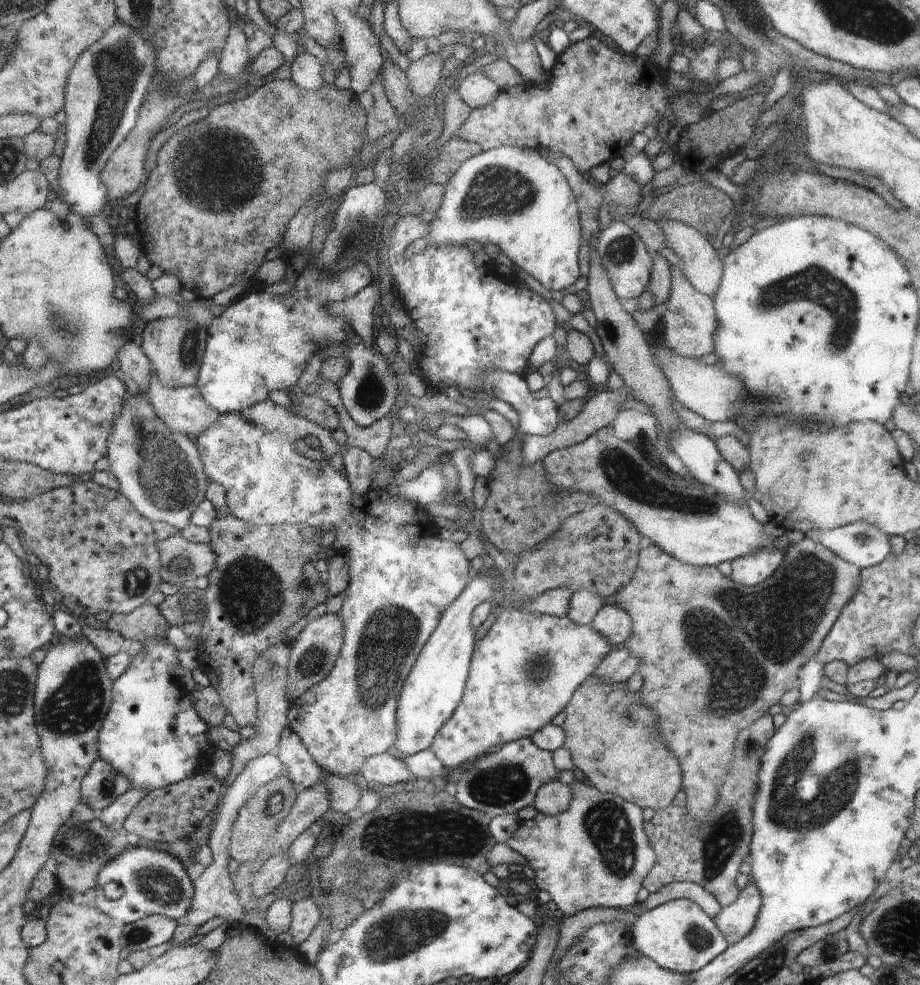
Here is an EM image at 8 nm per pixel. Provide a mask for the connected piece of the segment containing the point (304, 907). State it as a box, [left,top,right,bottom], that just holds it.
[288,896,320,947]

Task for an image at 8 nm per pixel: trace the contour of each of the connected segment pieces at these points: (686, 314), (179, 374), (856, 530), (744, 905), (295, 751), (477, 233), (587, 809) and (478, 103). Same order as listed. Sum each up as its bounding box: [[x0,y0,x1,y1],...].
[[661,260,720,359],[142,315,212,387],[805,521,891,569],[715,882,762,943],[277,727,324,790],[421,146,583,291],[508,782,656,916],[458,71,500,109]]

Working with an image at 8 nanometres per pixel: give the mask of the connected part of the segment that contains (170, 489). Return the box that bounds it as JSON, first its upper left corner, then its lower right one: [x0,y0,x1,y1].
[107,395,212,530]

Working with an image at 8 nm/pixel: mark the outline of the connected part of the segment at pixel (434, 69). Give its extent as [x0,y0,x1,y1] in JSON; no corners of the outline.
[405,52,444,100]

